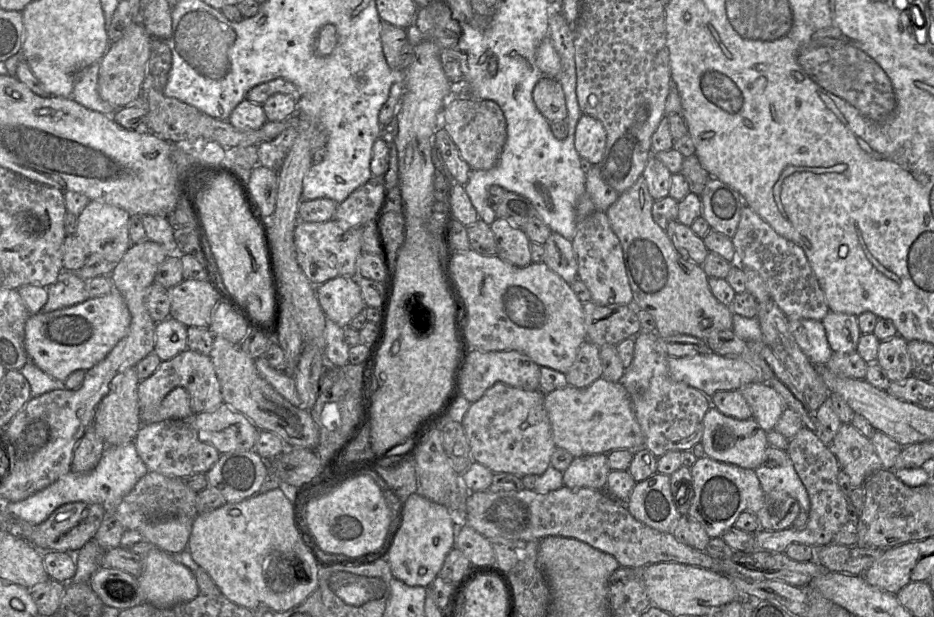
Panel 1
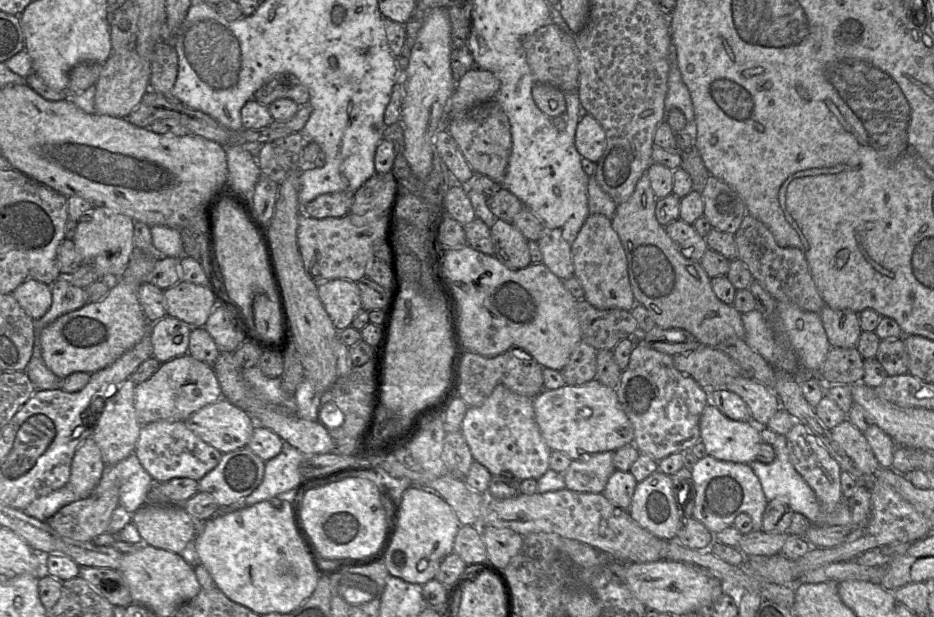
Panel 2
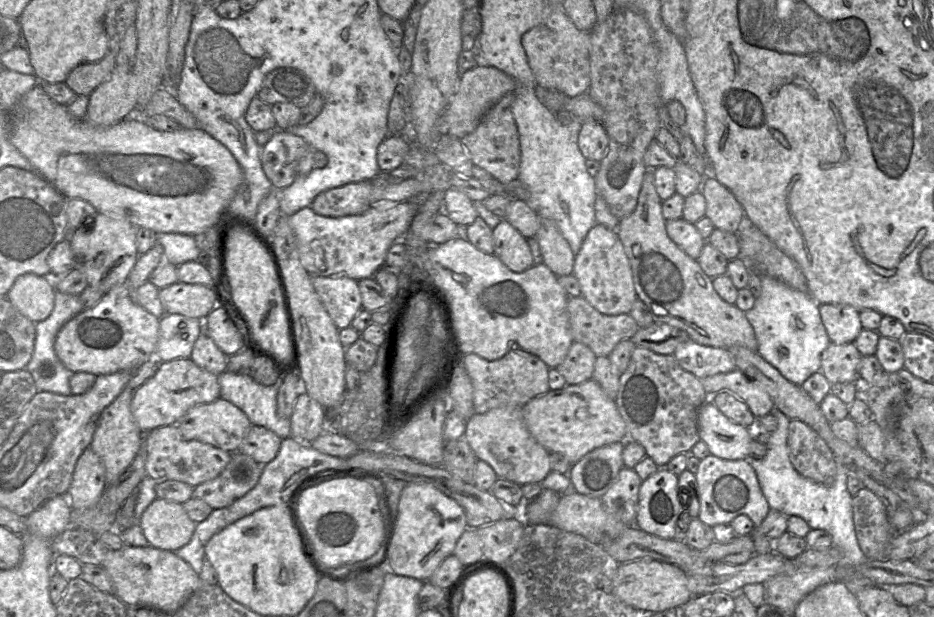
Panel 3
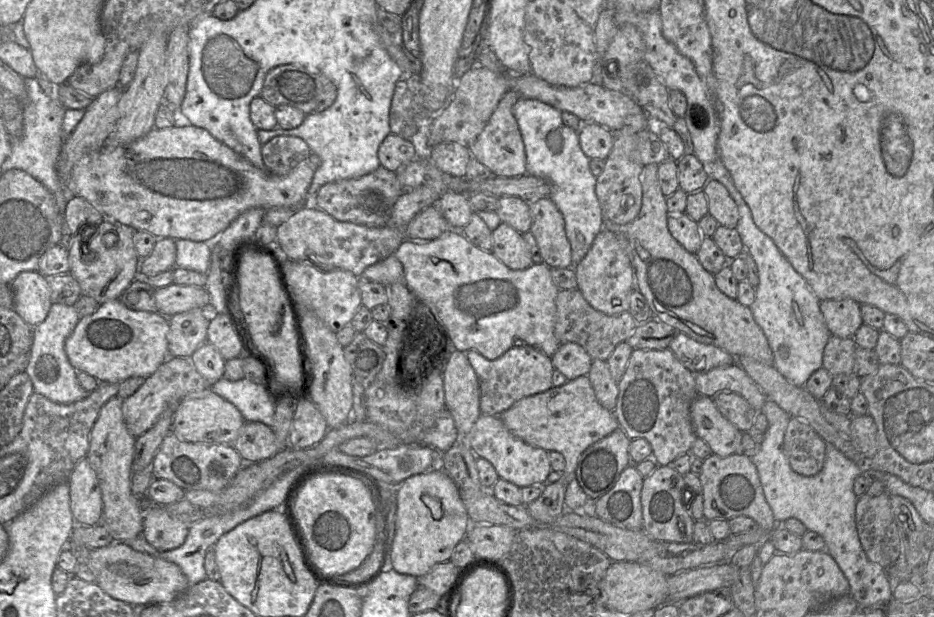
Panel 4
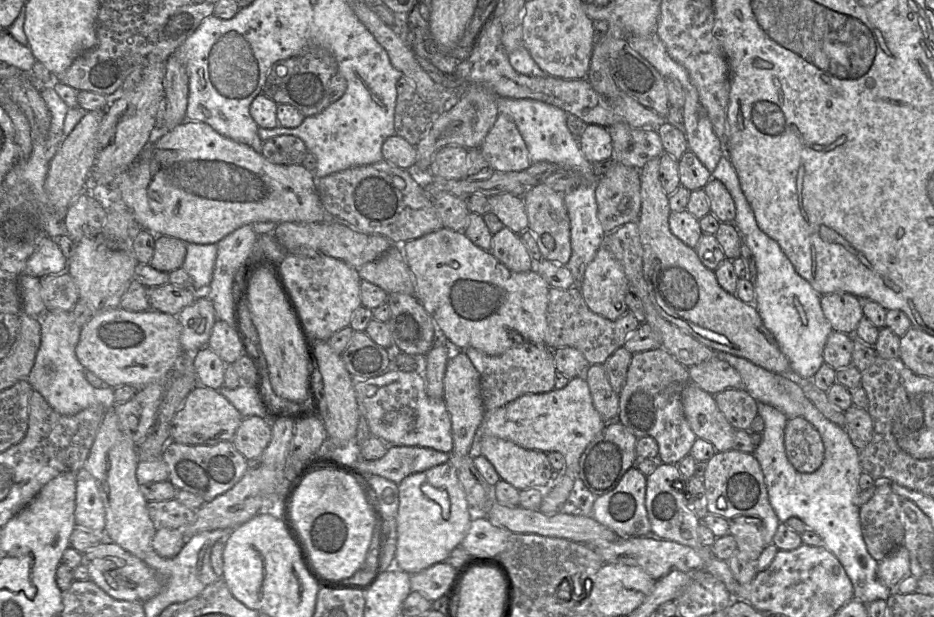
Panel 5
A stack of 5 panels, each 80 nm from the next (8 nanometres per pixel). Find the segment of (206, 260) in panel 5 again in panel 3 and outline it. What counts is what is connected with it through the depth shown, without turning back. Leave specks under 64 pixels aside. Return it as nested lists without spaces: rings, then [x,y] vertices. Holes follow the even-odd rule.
[[[160,233],[157,243],[163,248],[163,259],[175,266],[185,262],[197,261],[199,249],[192,235],[180,233]]]

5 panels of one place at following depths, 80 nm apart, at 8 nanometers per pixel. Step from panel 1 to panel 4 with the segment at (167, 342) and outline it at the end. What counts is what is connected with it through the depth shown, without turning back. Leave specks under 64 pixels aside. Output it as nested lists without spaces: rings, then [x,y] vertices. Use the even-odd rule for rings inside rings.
[[[193,309],[168,319],[168,356],[190,358],[207,342],[209,320],[206,309]]]

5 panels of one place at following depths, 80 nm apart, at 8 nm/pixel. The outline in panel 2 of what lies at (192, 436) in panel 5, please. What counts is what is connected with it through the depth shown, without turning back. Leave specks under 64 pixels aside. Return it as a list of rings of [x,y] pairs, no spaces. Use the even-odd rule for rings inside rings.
[[[225,398],[204,406],[185,424],[223,454],[247,447],[256,425],[249,414]]]

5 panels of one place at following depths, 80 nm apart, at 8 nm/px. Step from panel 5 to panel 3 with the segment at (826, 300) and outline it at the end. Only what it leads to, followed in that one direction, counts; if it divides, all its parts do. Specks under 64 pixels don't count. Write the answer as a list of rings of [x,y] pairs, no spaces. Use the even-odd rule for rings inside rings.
[[[819,304],[821,320],[832,343],[855,341],[862,330],[859,312],[847,304]]]

